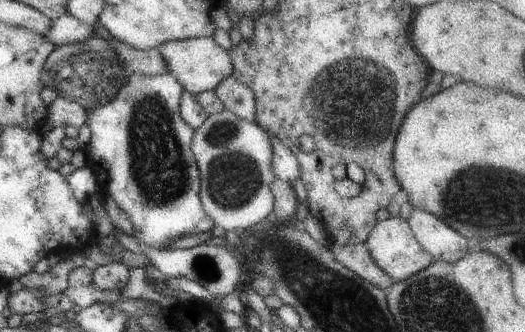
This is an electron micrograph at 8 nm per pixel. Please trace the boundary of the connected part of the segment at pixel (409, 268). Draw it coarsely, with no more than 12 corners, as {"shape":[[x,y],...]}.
{"shape":[[378,221],[364,243],[394,281],[434,258],[416,242],[408,221]]}

